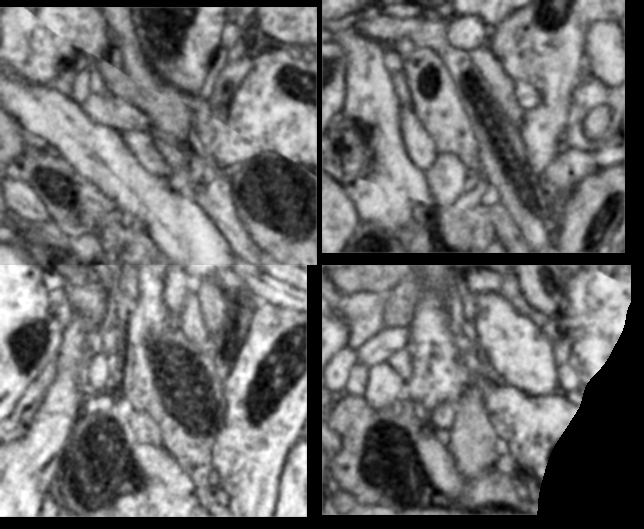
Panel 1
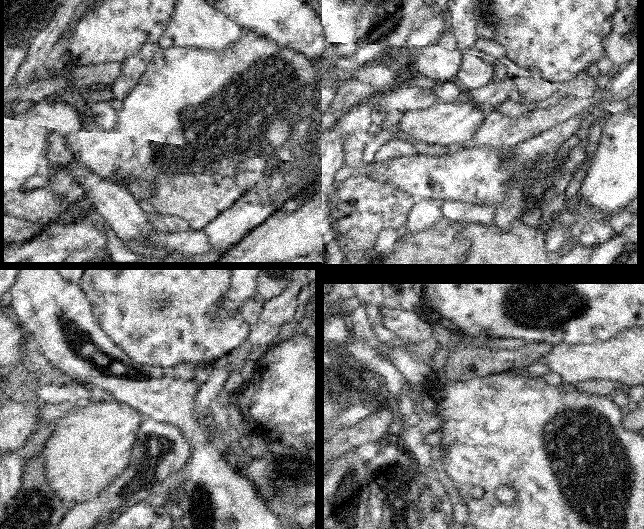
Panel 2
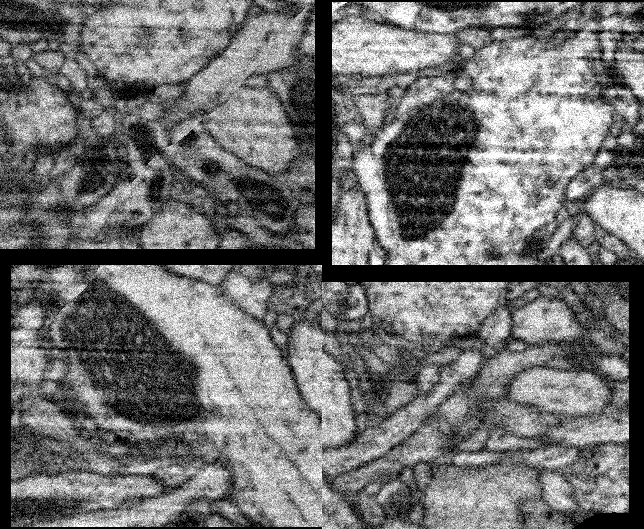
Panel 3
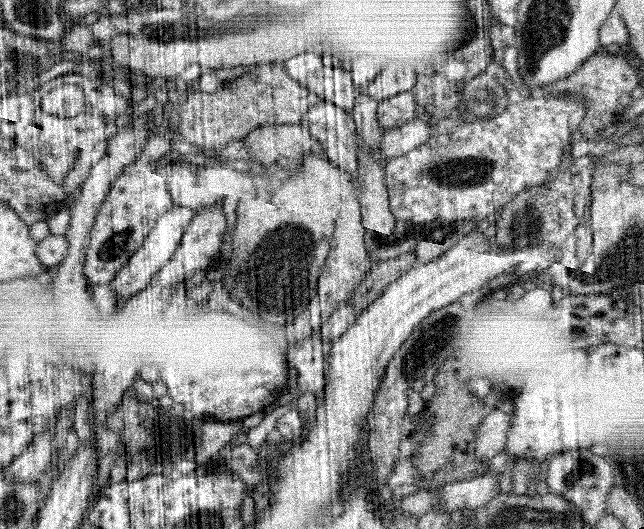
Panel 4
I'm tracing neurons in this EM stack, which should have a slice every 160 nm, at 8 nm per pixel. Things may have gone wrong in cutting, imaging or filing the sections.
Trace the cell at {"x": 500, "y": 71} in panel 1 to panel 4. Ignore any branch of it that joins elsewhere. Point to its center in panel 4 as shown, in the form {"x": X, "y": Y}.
{"x": 123, "y": 147}

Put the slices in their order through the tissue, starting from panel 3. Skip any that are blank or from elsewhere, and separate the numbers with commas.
3, 2, 1, 4

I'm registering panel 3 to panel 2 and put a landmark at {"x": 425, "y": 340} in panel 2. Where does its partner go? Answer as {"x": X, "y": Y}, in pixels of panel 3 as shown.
{"x": 598, "y": 30}

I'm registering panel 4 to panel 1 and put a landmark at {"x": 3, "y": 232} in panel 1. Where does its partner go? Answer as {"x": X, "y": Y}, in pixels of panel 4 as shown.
{"x": 478, "y": 481}

